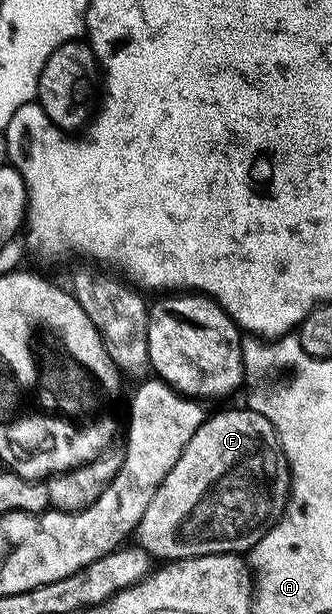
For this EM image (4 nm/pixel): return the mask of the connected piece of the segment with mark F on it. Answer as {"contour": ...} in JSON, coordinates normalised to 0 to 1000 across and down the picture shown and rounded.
{"contour":[[[741,663],[672,666],[627,678],[581,702],[569,728],[545,735],[545,748],[521,754],[521,767],[497,774],[473,806],[449,819],[425,852],[401,870],[416,893],[446,909],[482,907],[482,915],[542,914],[560,907],[602,907],[645,901],[741,902],[846,847],[877,806],[877,769],[852,731],[840,726],[834,702],[798,676]]]}

